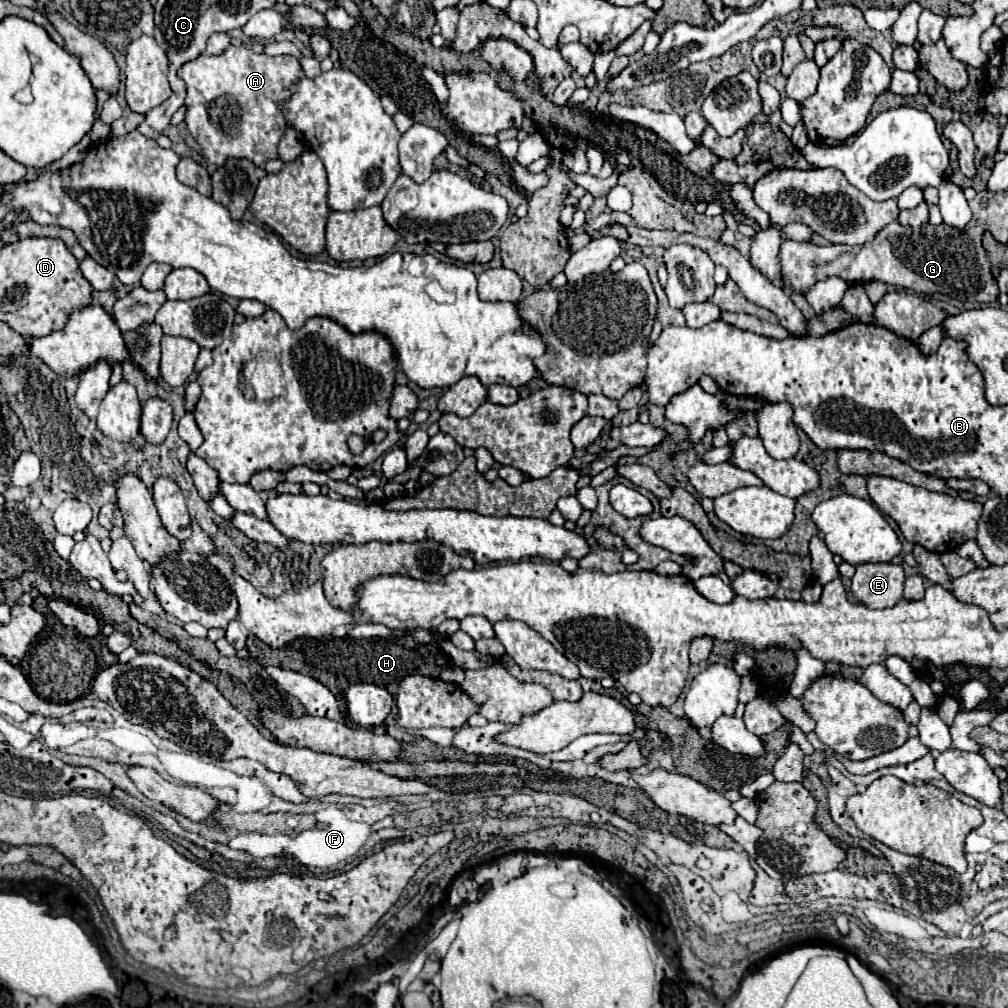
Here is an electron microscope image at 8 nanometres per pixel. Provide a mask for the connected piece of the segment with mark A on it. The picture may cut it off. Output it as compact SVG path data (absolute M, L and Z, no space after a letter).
M229 45L219 57L199 55L195 61L185 63L179 69L179 77L187 83L187 127L203 147L209 163L223 165L229 157L237 157L265 167L269 159L279 157L277 145L287 129L279 103L287 101L287 87L303 77L301 63L293 55L269 57L265 53L257 55L243 45Z

